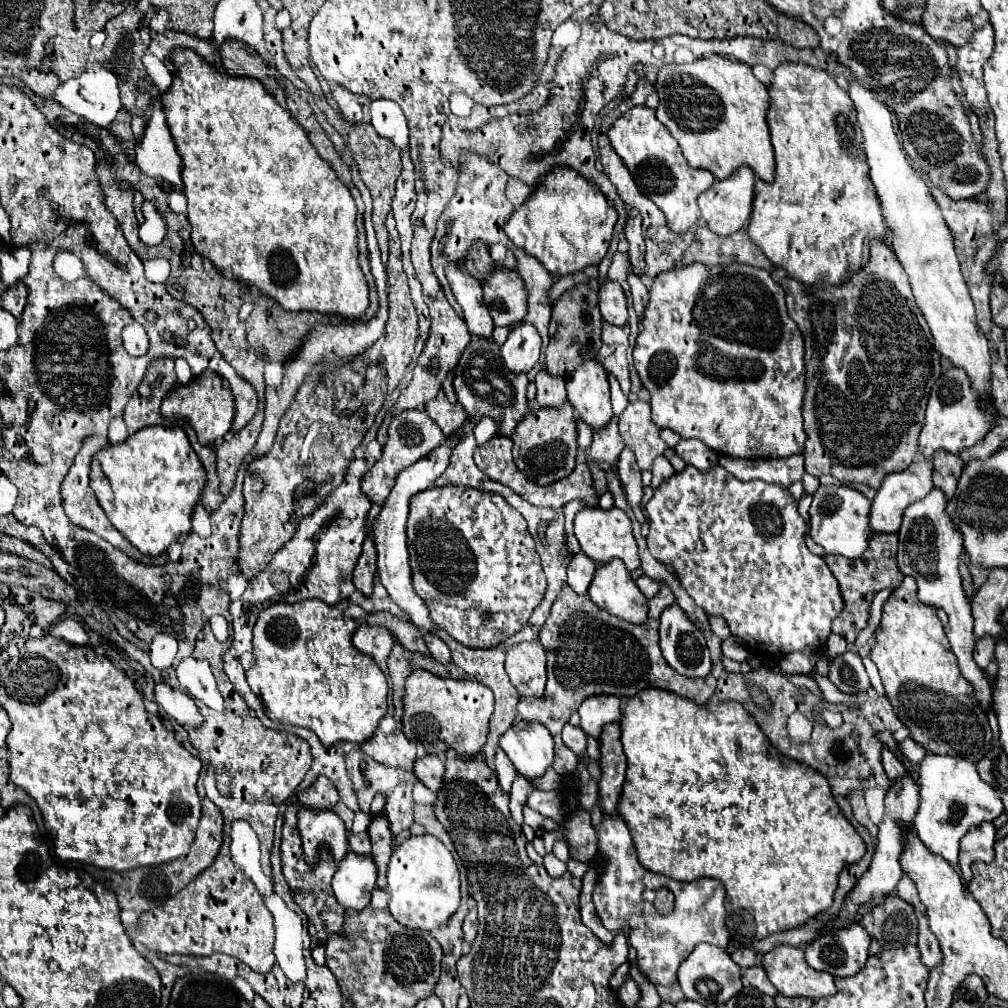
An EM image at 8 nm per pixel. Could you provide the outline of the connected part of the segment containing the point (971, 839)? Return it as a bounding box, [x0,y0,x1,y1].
[960,822,998,882]

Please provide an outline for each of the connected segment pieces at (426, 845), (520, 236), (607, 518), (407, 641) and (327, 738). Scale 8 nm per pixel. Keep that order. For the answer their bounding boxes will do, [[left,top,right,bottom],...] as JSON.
[[388,836,460,930],[506,166,618,278],[574,508,640,572],[368,612,428,654],[246,600,388,746]]

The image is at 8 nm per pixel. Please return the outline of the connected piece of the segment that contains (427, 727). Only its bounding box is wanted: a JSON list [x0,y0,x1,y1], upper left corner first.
[404,670,494,758]

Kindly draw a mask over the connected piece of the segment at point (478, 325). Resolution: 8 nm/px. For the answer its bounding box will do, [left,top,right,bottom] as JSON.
[446,264,494,336]

